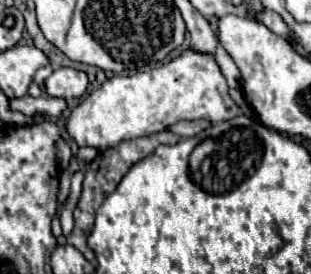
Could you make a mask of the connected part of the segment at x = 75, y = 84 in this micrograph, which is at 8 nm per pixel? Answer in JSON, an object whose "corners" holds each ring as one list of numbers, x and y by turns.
{"corners":[[60,67,56,69,44,83,44,93,50,97,62,97,62,99,78,99,86,93,88,77,82,71]]}

